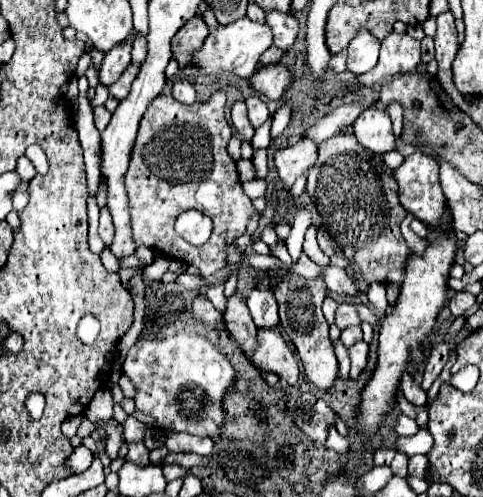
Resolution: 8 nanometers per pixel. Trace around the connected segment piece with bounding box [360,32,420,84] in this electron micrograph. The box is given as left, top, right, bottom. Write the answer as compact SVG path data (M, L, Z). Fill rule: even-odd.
M390 32L380 44L380 60L374 70L360 76L362 84L374 84L376 80L406 74L420 64L420 40L412 36Z

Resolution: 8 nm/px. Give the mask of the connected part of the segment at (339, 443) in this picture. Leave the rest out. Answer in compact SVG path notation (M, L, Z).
M335 426L328 429L328 438L325 446L328 449L334 450L338 454L344 454L351 451L351 444L346 437L342 437Z

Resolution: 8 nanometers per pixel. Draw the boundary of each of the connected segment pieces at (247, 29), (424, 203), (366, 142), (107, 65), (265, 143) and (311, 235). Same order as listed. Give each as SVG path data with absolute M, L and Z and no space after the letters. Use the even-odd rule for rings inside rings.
M240 18L234 24L228 26L218 26L216 32L210 32L202 50L194 54L194 66L200 68L204 74L220 74L228 72L238 78L248 78L252 70L258 66L258 58L262 56L264 50L268 50L272 44L272 32L268 30L268 24L262 22L252 22L250 18ZM214 60L214 62L208 62Z
M414 152L394 172L394 178L398 182L398 198L404 210L426 226L438 230L446 206L444 194L440 194L436 162Z
M368 108L352 126L356 140L370 152L384 156L396 150L396 136L392 132L392 122L382 108Z
M138 32L132 34L132 38L124 44L124 46L116 46L116 50L108 52L100 64L100 84L110 88L120 74L126 70L126 66L130 64L130 50L132 50L132 40L140 36Z
M270 115L269 119L261 127L256 129L255 134L250 142L254 153L260 148L267 149L270 145L270 128L272 119L273 115Z
M310 226L305 234L303 251L315 263L322 266L330 265L330 258L320 250L318 245L317 228L315 226Z

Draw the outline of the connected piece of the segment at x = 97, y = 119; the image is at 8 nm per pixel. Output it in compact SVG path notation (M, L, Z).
M104 106L94 108L94 126L96 126L96 128L102 132L102 130L108 126L110 116L112 116L112 112L108 112Z

